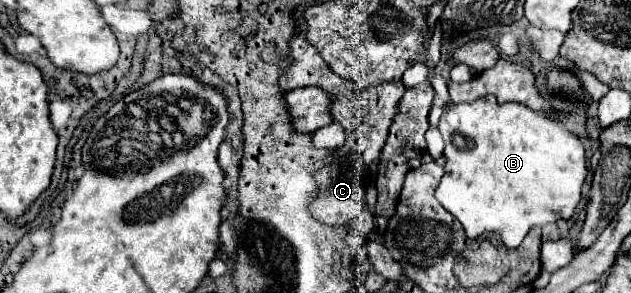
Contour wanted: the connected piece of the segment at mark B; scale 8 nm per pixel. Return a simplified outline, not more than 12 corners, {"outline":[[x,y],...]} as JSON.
{"outline":[[494,95],[438,125],[436,199],[518,247],[588,173],[556,119]]}

